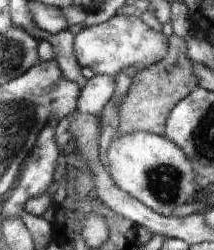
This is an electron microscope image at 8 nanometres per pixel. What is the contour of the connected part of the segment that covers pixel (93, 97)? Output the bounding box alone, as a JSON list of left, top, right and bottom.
[77,75,116,116]

